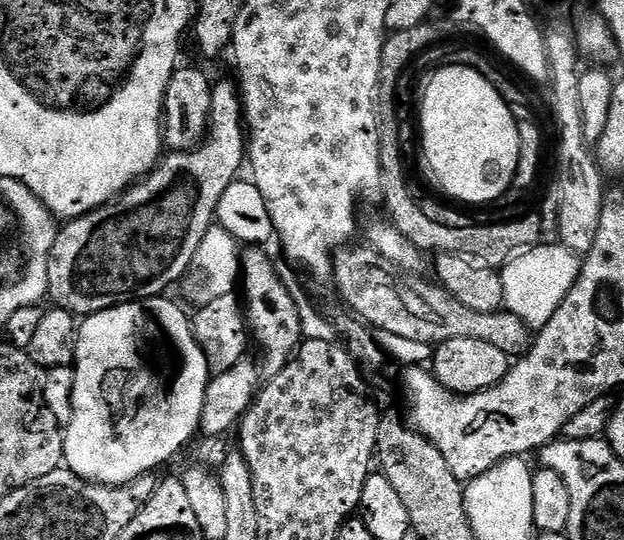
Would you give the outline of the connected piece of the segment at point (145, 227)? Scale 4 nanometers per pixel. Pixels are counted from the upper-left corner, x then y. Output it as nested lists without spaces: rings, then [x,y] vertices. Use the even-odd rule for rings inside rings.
[[[222,78],[213,83],[210,87],[212,92],[212,108],[210,109],[210,123],[206,129],[206,137],[202,139],[199,146],[195,146],[193,150],[185,152],[170,152],[159,161],[158,165],[150,171],[144,178],[139,178],[133,186],[127,186],[118,197],[113,198],[110,202],[98,206],[94,210],[89,210],[87,214],[79,218],[69,219],[65,223],[66,226],[58,235],[53,235],[54,243],[48,246],[48,257],[46,259],[46,288],[48,298],[57,309],[66,310],[69,314],[75,316],[85,316],[87,314],[95,314],[101,310],[107,310],[113,306],[119,306],[125,302],[132,302],[140,298],[157,298],[167,293],[166,289],[175,282],[181,283],[185,279],[188,271],[194,262],[194,253],[196,248],[200,248],[200,240],[204,240],[204,236],[210,231],[210,227],[215,225],[216,211],[220,204],[220,196],[224,196],[224,192],[239,177],[238,174],[244,170],[244,163],[248,158],[248,132],[244,127],[244,103],[240,93],[240,86],[237,81]]]

